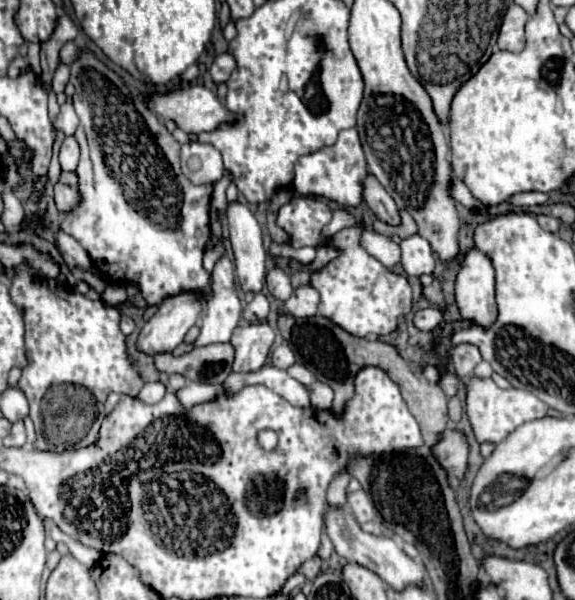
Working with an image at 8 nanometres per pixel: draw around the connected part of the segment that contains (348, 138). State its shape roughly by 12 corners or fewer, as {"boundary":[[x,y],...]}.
{"boundary":[[356,129],[302,155],[294,189],[342,207],[362,201],[368,173]]}

